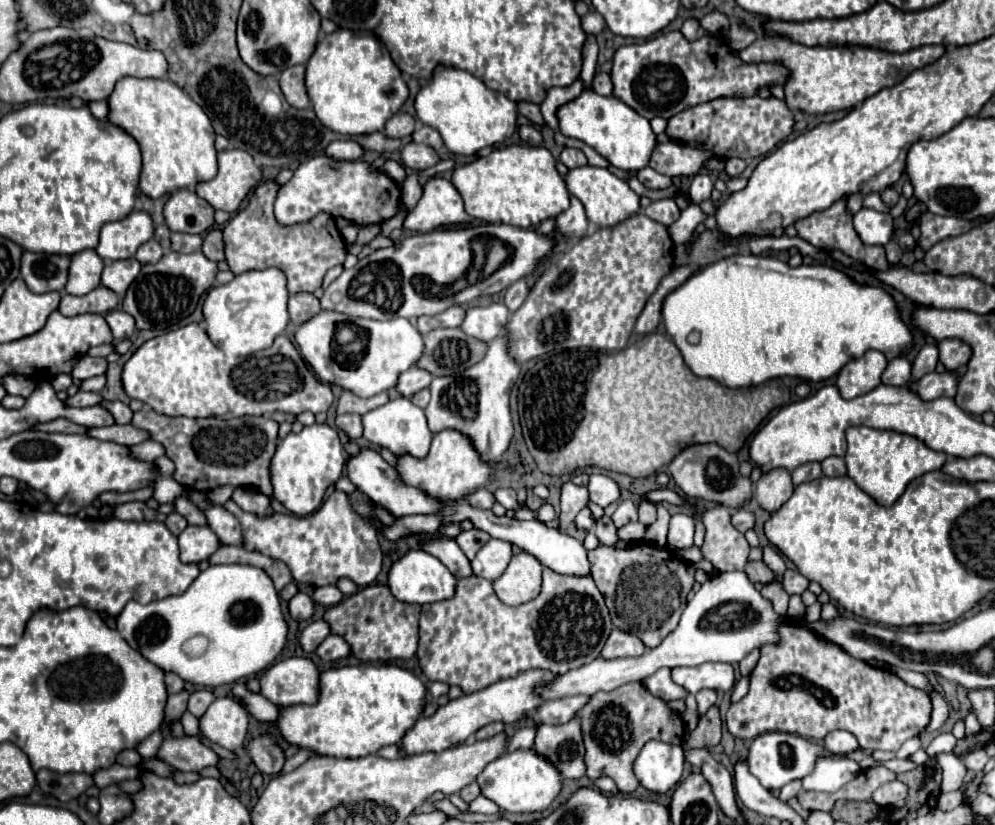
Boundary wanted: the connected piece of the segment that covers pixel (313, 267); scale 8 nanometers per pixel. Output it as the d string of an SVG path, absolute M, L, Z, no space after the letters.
M263 180L251 194L249 204L239 210L223 228L225 242L225 260L233 274L247 270L261 270L277 266L287 276L289 294L297 292L315 292L329 268L343 264L347 256L345 242L333 218L325 212L317 214L309 222L285 226L279 224L273 214L273 204L281 184L277 180Z

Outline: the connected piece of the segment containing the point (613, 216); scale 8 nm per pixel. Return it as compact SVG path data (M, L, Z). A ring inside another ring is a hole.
M595 166L573 168L565 176L565 184L567 184L569 194L577 196L583 202L583 206L587 210L587 218L601 228L613 226L639 210L639 196L629 188L627 182L623 182L621 178L611 174L607 168L595 168Z

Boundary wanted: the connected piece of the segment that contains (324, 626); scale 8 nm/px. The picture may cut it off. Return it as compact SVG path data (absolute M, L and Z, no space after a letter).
M317 620L317 622L311 622L303 634L301 634L301 646L305 652L313 652L327 636L331 634L331 628L325 620Z

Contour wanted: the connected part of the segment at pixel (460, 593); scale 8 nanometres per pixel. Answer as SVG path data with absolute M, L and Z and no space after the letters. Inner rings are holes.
M543 568L543 586L539 596L521 606L503 604L495 596L489 580L469 576L457 580L453 598L425 604L421 608L417 658L423 674L431 682L441 680L445 684L457 684L465 694L469 694L471 690L483 690L483 686L515 678L527 670L549 670L559 674L589 664L599 658L611 630L613 622L605 606L605 598L601 596L593 576L563 576Z

